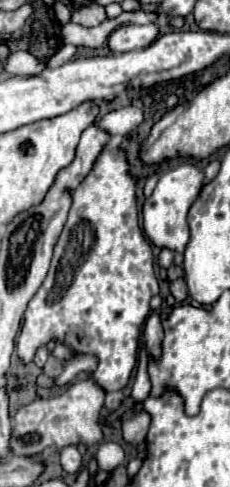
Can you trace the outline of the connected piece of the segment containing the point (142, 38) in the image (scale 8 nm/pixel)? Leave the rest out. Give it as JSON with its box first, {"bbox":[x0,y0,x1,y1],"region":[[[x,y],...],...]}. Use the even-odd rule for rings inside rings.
{"bbox":[109,25,159,53],"region":[[[121,25],[109,37],[109,47],[113,53],[127,53],[135,49],[149,47],[159,37],[159,25]]]}

